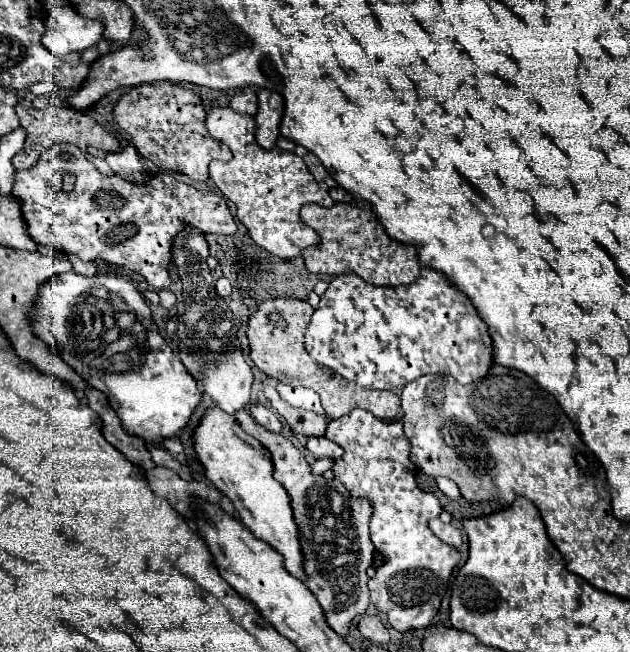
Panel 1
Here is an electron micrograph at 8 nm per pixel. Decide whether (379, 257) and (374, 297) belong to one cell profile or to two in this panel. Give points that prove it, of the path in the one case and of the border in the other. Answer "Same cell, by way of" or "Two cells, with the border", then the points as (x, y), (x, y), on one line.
Two cells, with the border (337, 277), (340, 275), (357, 275), (360, 276), (360, 279), (364, 280), (364, 283), (374, 284), (376, 287), (400, 287), (415, 283), (416, 280)

